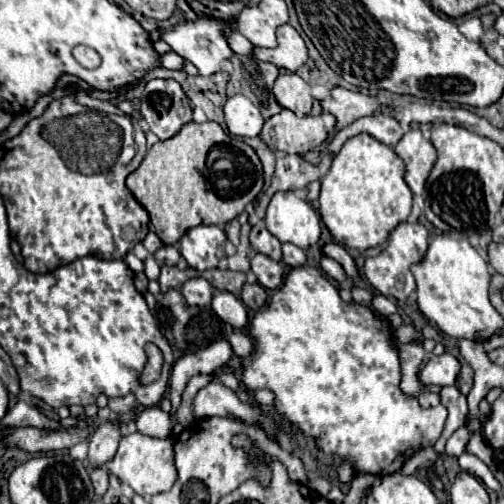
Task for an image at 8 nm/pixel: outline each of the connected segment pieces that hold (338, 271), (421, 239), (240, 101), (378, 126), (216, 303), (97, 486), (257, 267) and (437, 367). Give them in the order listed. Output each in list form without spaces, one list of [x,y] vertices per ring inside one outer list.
[[[322,258],[322,262],[320,262],[320,266],[322,266],[322,270],[330,276],[330,278],[334,278],[336,282],[346,282],[346,274],[344,274],[344,270],[342,270],[342,266],[336,262],[336,260],[332,260],[332,258]]]
[[[400,222],[400,224],[390,232],[388,244],[380,250],[380,254],[376,254],[374,258],[366,258],[364,274],[366,274],[368,282],[370,282],[380,294],[384,294],[386,298],[406,300],[406,298],[416,290],[416,284],[414,284],[414,276],[412,276],[412,272],[410,272],[410,266],[422,262],[426,250],[428,250],[428,230],[426,230],[426,226],[420,224],[420,222],[416,222],[416,224]]]
[[[242,94],[228,98],[228,102],[224,104],[224,114],[226,114],[226,126],[234,136],[254,138],[260,134],[264,126],[260,110]]]
[[[374,114],[374,116],[358,118],[356,122],[352,122],[350,126],[346,126],[344,130],[340,130],[340,132],[334,136],[332,144],[328,146],[328,150],[330,150],[332,154],[336,154],[336,152],[342,148],[342,144],[344,144],[348,138],[356,136],[358,132],[368,132],[368,134],[374,136],[378,142],[382,142],[382,144],[386,144],[386,146],[390,146],[390,148],[394,148],[396,142],[400,142],[400,138],[404,136],[404,128],[400,126],[400,122],[398,122],[394,116],[390,116],[390,114]]]
[[[216,292],[212,296],[212,310],[218,314],[218,318],[232,328],[246,328],[248,326],[248,312],[246,306],[232,294],[232,292]]]
[[[96,468],[96,470],[90,470],[90,478],[96,494],[104,494],[108,488],[108,472],[104,468]]]
[[[256,254],[252,260],[252,272],[258,278],[258,284],[262,284],[266,290],[276,290],[282,280],[284,280],[284,268],[280,262],[264,256],[264,254]]]
[[[442,354],[442,356],[432,356],[426,366],[420,372],[420,378],[426,386],[445,386],[454,384],[456,376],[460,372],[460,364],[452,354]]]

